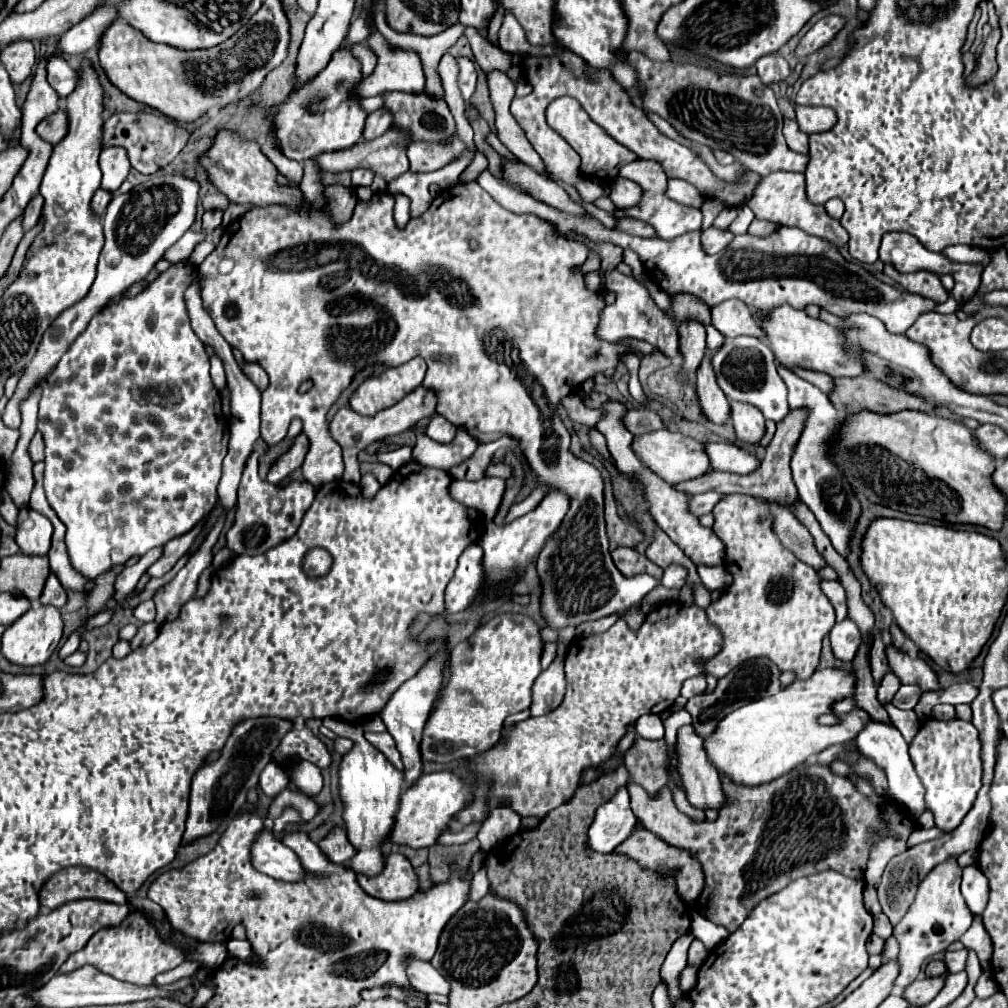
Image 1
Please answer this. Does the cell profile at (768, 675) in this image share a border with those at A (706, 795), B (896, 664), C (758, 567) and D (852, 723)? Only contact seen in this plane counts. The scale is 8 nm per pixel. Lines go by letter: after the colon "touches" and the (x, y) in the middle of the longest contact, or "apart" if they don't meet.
A: touches (694, 731)
B: apart
C: touches (753, 658)
D: touches (739, 707)

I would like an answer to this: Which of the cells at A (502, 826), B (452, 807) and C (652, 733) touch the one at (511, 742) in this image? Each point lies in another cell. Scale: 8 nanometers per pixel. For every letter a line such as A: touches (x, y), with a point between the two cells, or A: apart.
A: touches (501, 806)
B: touches (464, 806)
C: touches (647, 713)

